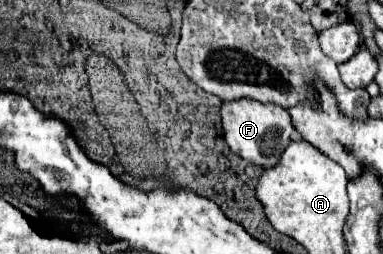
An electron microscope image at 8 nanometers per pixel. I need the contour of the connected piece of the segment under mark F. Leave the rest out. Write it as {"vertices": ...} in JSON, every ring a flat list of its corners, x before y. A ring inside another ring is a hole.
{"vertices":[[239,99,223,103,221,119,225,129,225,141,231,147,231,151,261,169,275,167,281,161,281,155,289,145,291,137,295,135,295,127,291,125,291,115,287,109,273,103,271,105,259,103,255,99]]}

